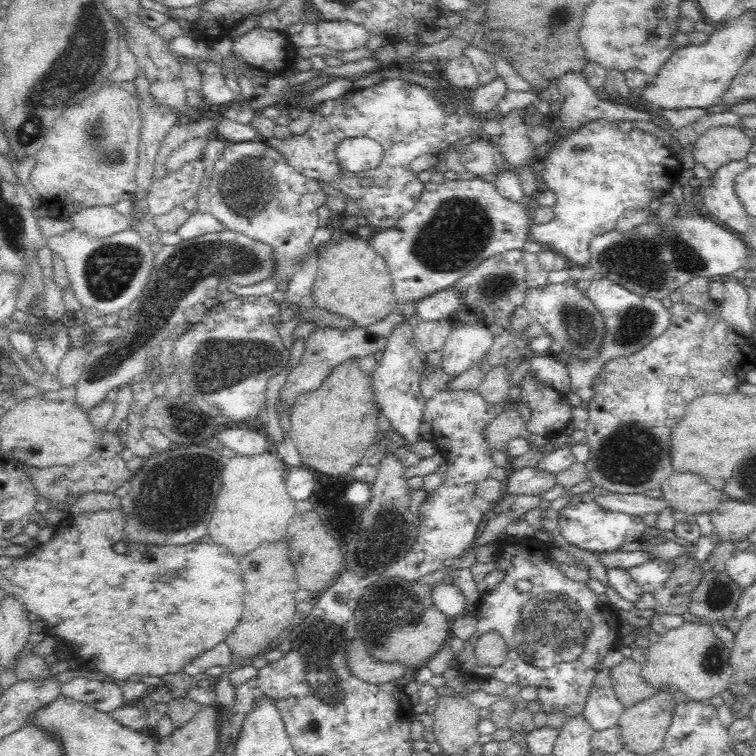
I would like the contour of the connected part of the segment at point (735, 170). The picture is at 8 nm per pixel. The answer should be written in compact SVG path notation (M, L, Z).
M746 159L732 160L718 168L712 174L710 181L701 188L703 191L701 201L704 202L702 210L707 210L710 218L716 218L718 225L738 235L750 228L752 217L736 196L734 179L749 166Z

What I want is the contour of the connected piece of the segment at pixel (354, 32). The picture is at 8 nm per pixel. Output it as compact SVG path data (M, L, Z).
M320 20L316 24L320 45L334 51L360 49L371 38L371 32L366 28L346 20Z

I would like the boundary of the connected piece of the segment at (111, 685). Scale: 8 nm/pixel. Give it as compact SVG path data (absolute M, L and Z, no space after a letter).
M96 676L94 679L74 677L61 684L60 692L66 697L89 704L100 712L112 712L124 706L125 699L117 682Z

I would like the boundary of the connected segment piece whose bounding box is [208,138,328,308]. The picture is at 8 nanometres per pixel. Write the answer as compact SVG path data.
M263 139L227 142L224 154L214 162L209 182L209 211L226 229L246 234L274 248L273 280L287 280L285 302L315 307L312 287L318 270L318 252L310 249L311 238L320 227L317 210L328 196L318 180L300 174L284 161L282 154Z

